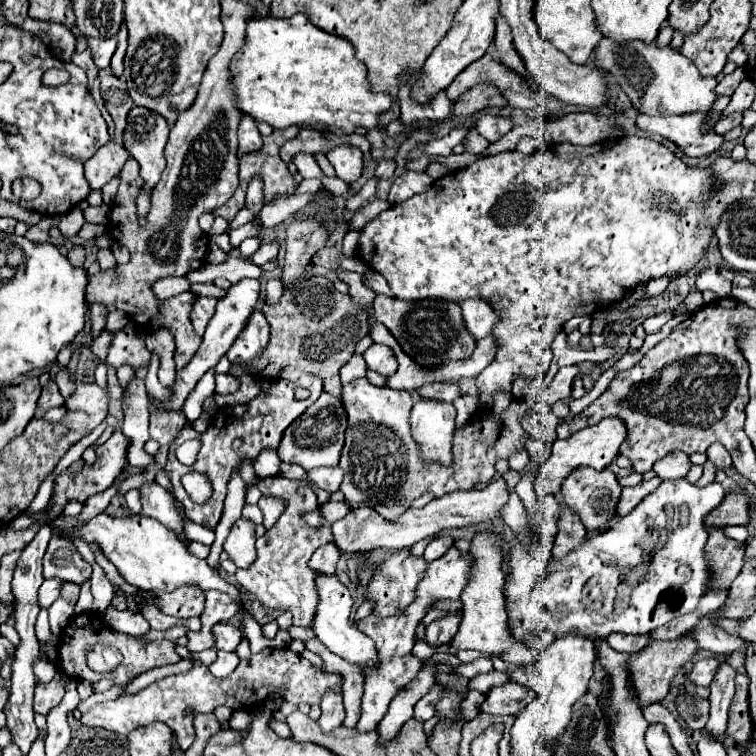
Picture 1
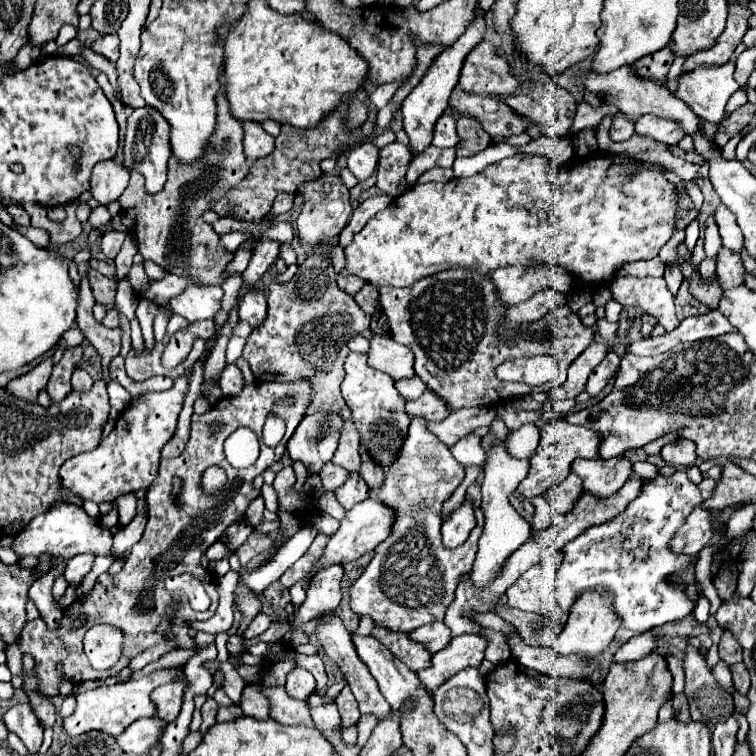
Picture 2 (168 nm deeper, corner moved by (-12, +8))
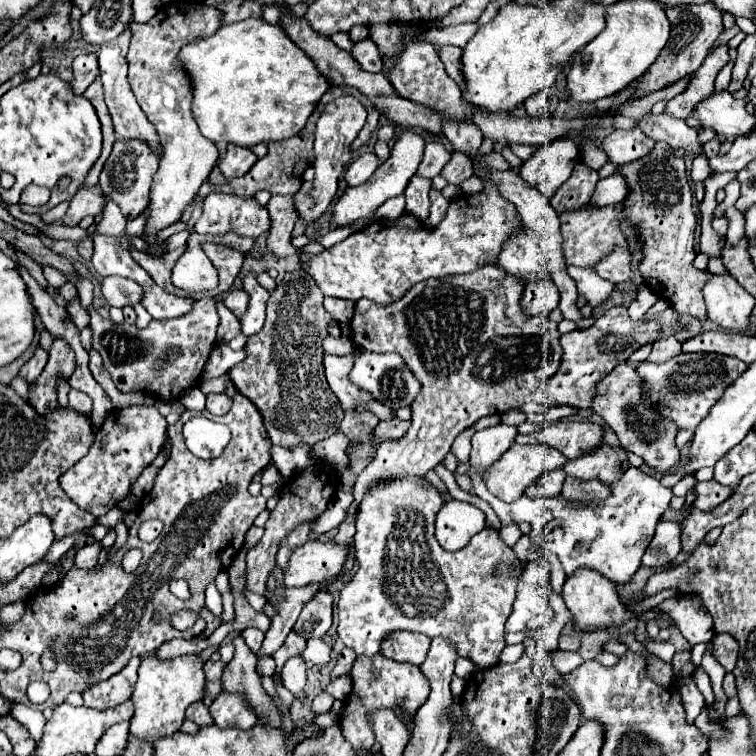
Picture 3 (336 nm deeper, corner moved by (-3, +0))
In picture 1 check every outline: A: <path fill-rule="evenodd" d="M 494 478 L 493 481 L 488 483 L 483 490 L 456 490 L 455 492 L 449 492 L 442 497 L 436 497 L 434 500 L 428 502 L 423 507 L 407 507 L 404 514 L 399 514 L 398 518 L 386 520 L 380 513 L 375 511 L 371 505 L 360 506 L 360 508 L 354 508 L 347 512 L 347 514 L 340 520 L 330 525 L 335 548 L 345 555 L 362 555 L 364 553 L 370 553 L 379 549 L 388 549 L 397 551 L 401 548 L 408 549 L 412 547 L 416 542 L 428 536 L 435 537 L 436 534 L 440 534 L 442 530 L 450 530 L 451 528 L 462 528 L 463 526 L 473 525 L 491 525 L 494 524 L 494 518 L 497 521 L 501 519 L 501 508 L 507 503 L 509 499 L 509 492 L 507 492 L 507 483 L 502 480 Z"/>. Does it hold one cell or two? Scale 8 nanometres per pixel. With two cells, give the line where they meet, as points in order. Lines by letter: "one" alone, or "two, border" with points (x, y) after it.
A: one

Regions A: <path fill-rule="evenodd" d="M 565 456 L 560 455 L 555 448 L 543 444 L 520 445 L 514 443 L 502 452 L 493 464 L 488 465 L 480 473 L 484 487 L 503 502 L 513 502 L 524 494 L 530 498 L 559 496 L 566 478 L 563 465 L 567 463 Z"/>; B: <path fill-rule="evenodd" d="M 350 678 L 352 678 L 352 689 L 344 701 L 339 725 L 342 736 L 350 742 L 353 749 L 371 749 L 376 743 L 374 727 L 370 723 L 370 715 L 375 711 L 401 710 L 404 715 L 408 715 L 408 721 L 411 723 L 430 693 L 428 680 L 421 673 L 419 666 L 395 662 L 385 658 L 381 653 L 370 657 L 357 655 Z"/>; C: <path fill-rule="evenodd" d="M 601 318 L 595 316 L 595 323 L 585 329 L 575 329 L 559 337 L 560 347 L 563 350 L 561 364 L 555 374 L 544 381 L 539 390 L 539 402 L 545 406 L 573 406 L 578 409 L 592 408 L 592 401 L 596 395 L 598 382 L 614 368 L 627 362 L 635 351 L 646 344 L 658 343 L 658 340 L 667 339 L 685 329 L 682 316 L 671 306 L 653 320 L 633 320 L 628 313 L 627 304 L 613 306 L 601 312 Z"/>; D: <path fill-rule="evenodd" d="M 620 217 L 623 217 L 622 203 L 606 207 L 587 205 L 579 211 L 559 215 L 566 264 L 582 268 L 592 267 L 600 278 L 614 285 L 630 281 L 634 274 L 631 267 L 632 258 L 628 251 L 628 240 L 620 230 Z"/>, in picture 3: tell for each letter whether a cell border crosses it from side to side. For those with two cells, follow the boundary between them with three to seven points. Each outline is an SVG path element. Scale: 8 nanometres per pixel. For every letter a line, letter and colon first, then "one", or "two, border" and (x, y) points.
A: two, border (561, 468), (557, 467), (545, 471), (524, 492)
B: one
C: one
D: two, border (627, 249), (616, 246), (609, 253), (601, 257), (592, 267)

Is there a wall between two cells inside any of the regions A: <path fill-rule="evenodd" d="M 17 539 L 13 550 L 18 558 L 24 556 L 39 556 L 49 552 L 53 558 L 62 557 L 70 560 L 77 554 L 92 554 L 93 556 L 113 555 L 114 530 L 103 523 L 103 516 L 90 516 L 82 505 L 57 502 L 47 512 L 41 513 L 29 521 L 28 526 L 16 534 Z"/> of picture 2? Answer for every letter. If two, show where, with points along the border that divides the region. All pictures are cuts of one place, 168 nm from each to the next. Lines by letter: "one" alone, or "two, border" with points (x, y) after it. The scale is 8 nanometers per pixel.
A: one

